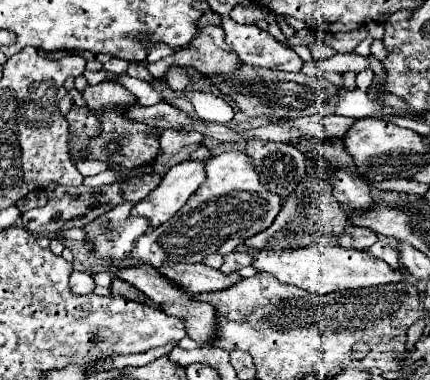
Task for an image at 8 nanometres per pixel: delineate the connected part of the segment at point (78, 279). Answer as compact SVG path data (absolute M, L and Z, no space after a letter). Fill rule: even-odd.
M77 270L71 274L69 284L71 284L71 292L75 292L75 294L91 294L95 288L93 276L87 272L77 272Z

